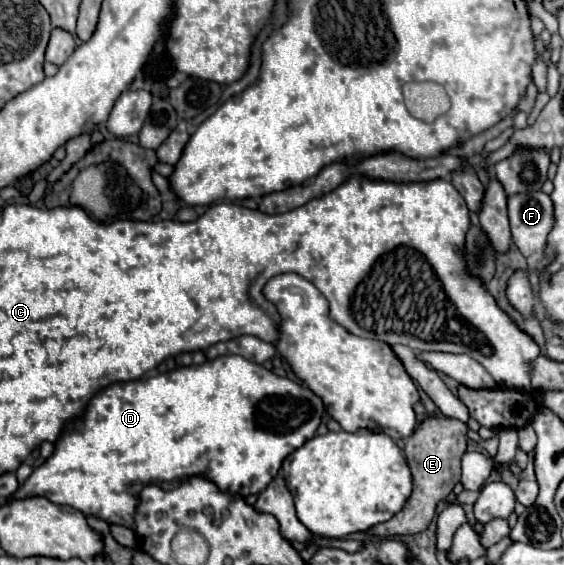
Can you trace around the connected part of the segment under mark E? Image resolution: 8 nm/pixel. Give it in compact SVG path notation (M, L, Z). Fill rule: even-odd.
M428 416L426 420L420 422L420 426L414 430L414 434L406 440L404 446L404 454L414 476L412 496L406 500L404 508L398 514L394 514L388 522L370 528L370 534L384 538L392 534L416 534L426 530L436 512L436 504L444 500L460 482L460 458L466 452L468 444L466 432L468 432L466 422L448 416Z

